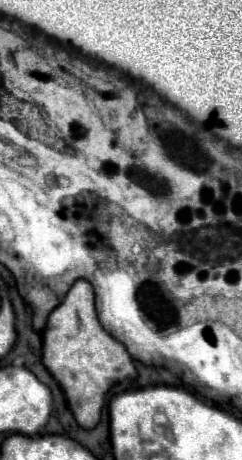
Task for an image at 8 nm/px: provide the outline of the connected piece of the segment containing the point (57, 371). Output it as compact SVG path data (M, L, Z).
M78 279L66 293L64 301L50 313L44 329L42 363L62 385L68 407L76 423L84 429L92 429L100 421L106 391L116 381L136 377L136 367L126 347L100 325L94 309L92 285L84 279Z

